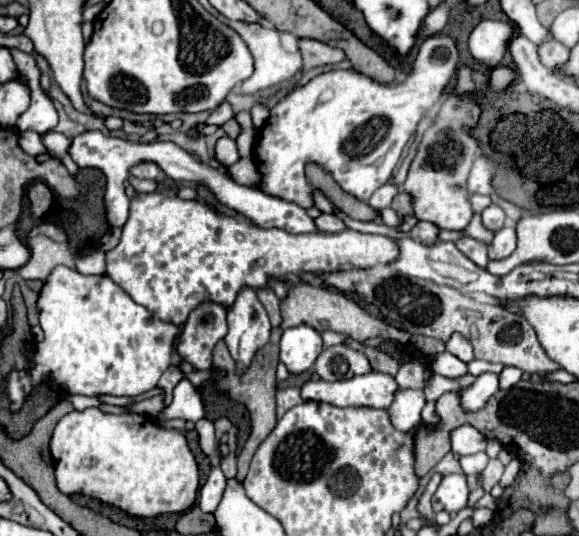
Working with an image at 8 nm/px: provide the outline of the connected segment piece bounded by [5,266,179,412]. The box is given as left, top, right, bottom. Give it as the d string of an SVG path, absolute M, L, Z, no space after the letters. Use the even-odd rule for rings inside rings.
M65 266L55 268L39 294L37 308L47 350L33 350L31 368L5 376L11 412L19 412L33 388L45 382L59 396L139 396L153 390L171 364L173 338L179 328L155 318L109 276L85 276Z

